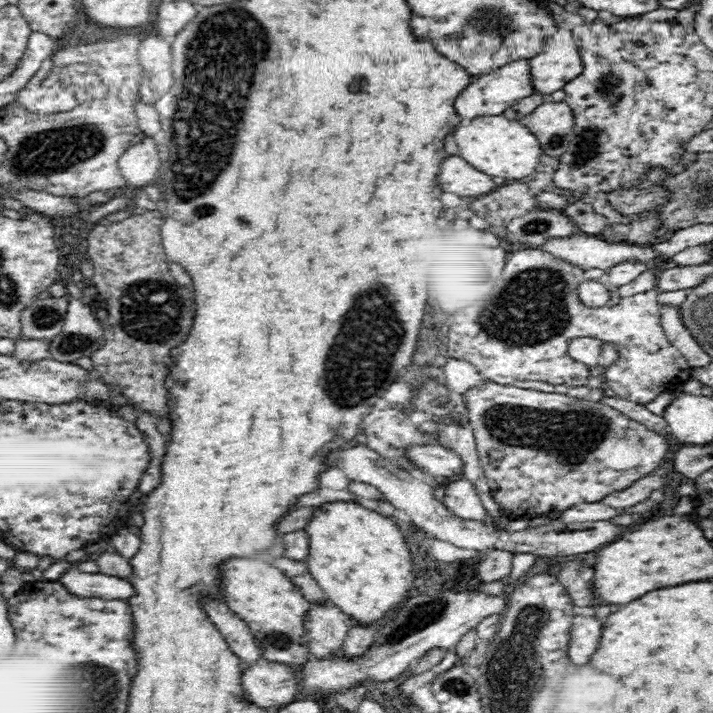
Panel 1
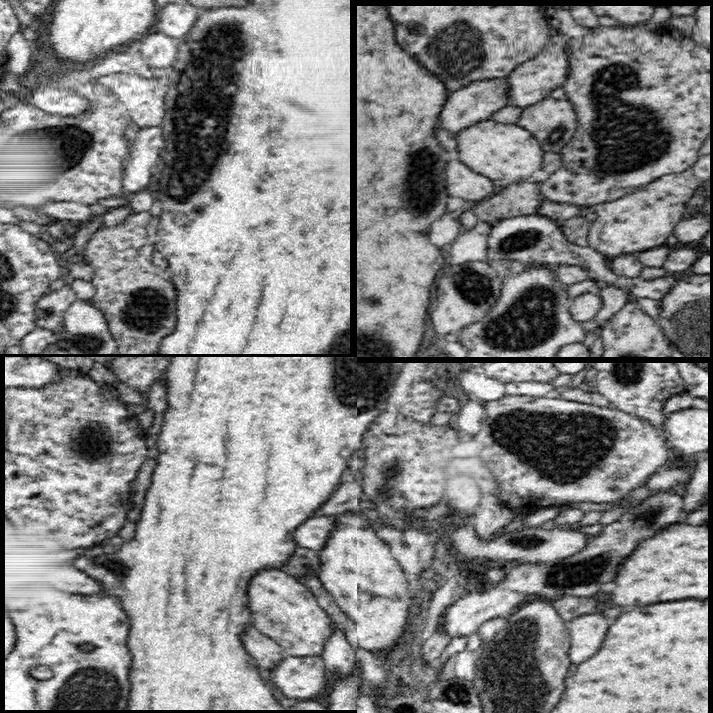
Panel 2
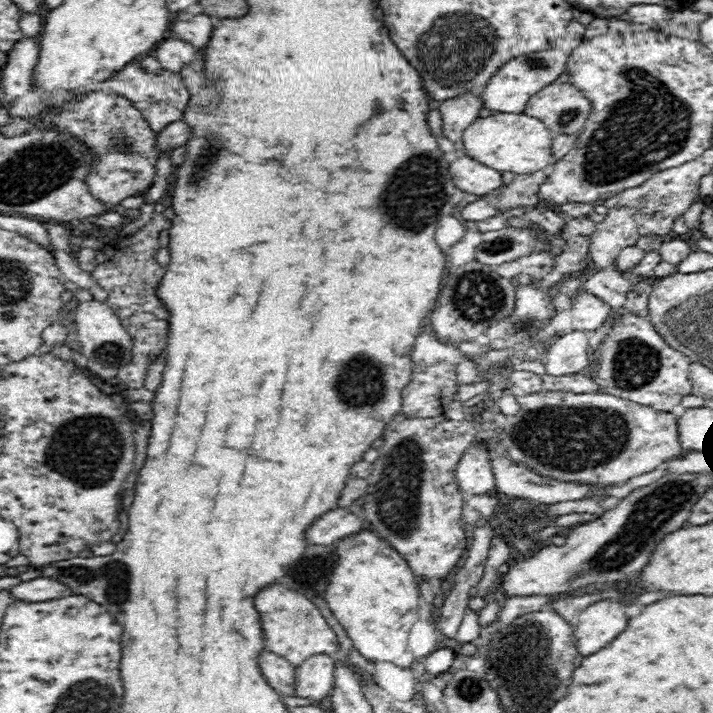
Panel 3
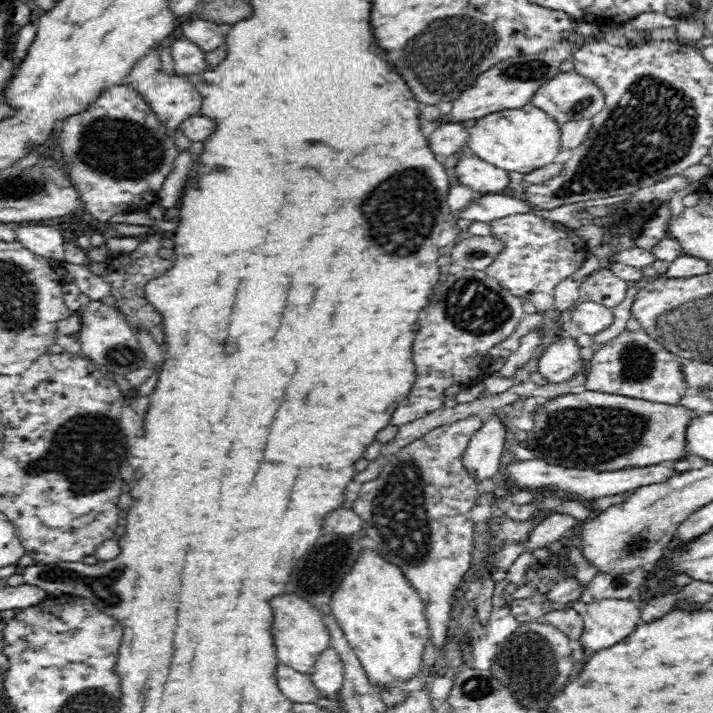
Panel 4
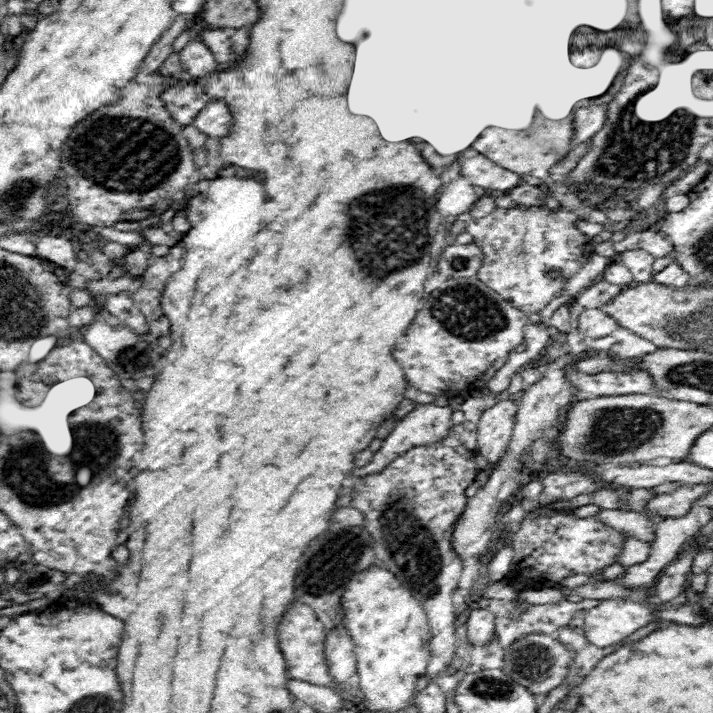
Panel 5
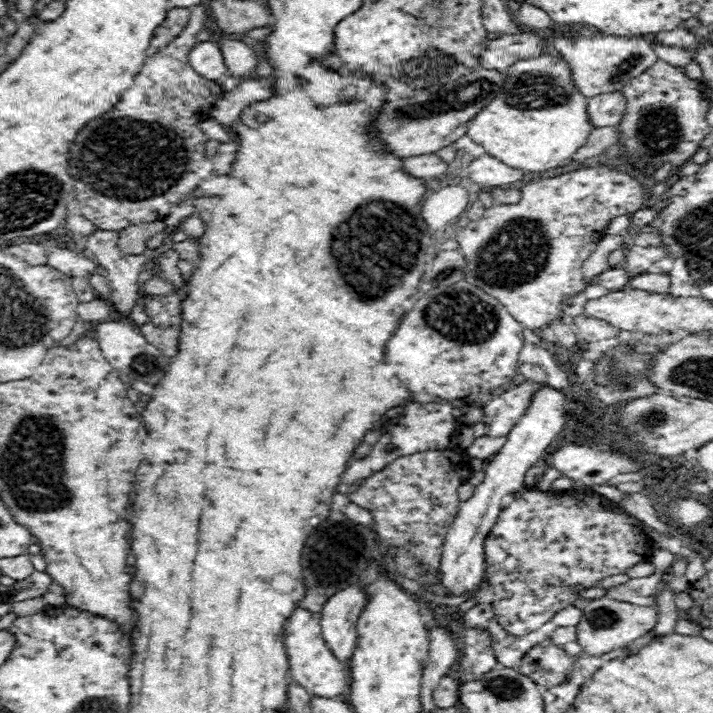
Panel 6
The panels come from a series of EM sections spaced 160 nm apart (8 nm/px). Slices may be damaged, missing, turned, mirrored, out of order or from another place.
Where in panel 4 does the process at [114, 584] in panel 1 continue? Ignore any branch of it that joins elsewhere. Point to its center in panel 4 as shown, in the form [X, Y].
[1, 599]

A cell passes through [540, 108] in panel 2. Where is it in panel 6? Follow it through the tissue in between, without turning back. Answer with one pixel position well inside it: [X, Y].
[602, 65]

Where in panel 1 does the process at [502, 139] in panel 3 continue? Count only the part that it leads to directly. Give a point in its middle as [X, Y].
[505, 149]

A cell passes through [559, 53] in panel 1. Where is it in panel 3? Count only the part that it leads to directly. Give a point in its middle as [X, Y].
[510, 90]

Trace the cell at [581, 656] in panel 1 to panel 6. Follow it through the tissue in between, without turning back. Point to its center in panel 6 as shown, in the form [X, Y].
[607, 623]

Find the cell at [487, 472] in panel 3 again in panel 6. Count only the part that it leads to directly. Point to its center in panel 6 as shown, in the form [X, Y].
[501, 414]

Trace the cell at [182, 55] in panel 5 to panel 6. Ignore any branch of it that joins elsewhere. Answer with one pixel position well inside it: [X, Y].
[206, 58]

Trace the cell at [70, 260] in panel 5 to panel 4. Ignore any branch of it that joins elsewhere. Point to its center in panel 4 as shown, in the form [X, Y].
[47, 241]

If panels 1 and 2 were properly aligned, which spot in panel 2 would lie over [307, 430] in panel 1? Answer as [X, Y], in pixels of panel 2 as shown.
[312, 426]

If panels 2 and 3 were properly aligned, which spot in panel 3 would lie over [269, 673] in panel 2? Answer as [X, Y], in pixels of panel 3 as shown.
[264, 677]

